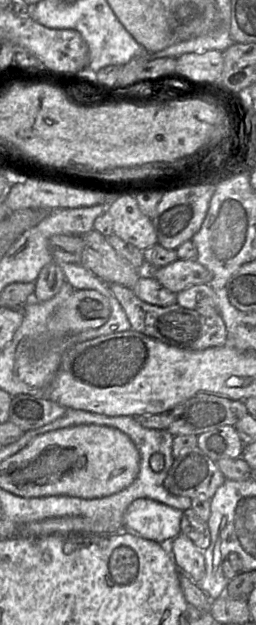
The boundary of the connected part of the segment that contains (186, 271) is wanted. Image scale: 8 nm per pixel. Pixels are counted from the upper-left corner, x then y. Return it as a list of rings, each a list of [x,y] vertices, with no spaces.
[[[176,260],[150,274],[165,288],[179,293],[191,286],[209,284],[212,273],[196,260]]]

